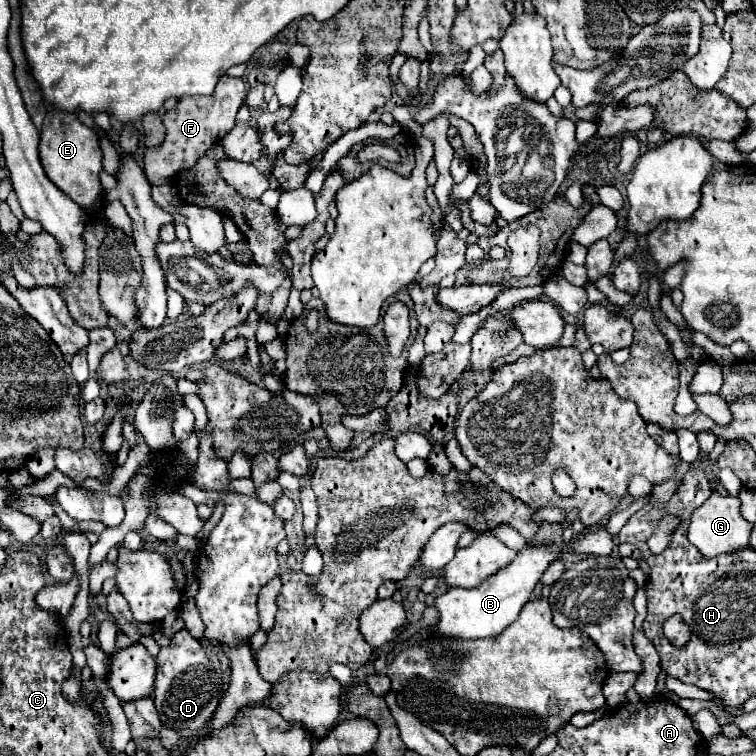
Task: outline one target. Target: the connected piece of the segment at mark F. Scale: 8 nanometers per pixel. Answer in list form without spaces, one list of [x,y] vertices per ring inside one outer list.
[[[222,76],[212,96],[184,96],[178,100],[176,108],[164,114],[164,126],[166,126],[166,138],[160,146],[154,146],[146,152],[146,164],[144,172],[152,186],[164,184],[164,180],[170,180],[176,172],[192,168],[206,150],[222,140],[236,124],[236,112],[242,106],[246,98],[246,84],[242,78],[230,78]]]

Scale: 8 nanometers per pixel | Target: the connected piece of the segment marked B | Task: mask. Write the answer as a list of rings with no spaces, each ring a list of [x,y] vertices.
[[[526,546],[518,552],[512,564],[492,574],[488,580],[480,582],[476,588],[446,590],[444,594],[436,596],[436,608],[440,610],[440,620],[432,632],[438,632],[440,636],[470,638],[470,640],[498,636],[506,626],[510,626],[518,618],[522,606],[530,600],[530,594],[534,586],[538,584],[540,576],[544,574],[544,570],[552,562],[560,560],[560,556],[562,556],[562,550],[558,546]]]

